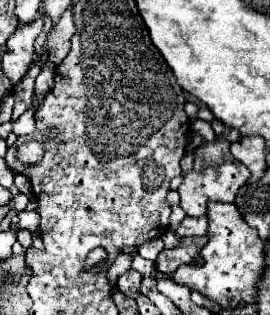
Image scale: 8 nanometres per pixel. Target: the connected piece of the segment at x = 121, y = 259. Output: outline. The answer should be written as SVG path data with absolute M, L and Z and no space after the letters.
M119 254L115 264L111 264L111 270L107 270L107 280L111 280L111 284L117 282L117 278L121 274L125 274L129 268L131 268L131 256L129 254Z

